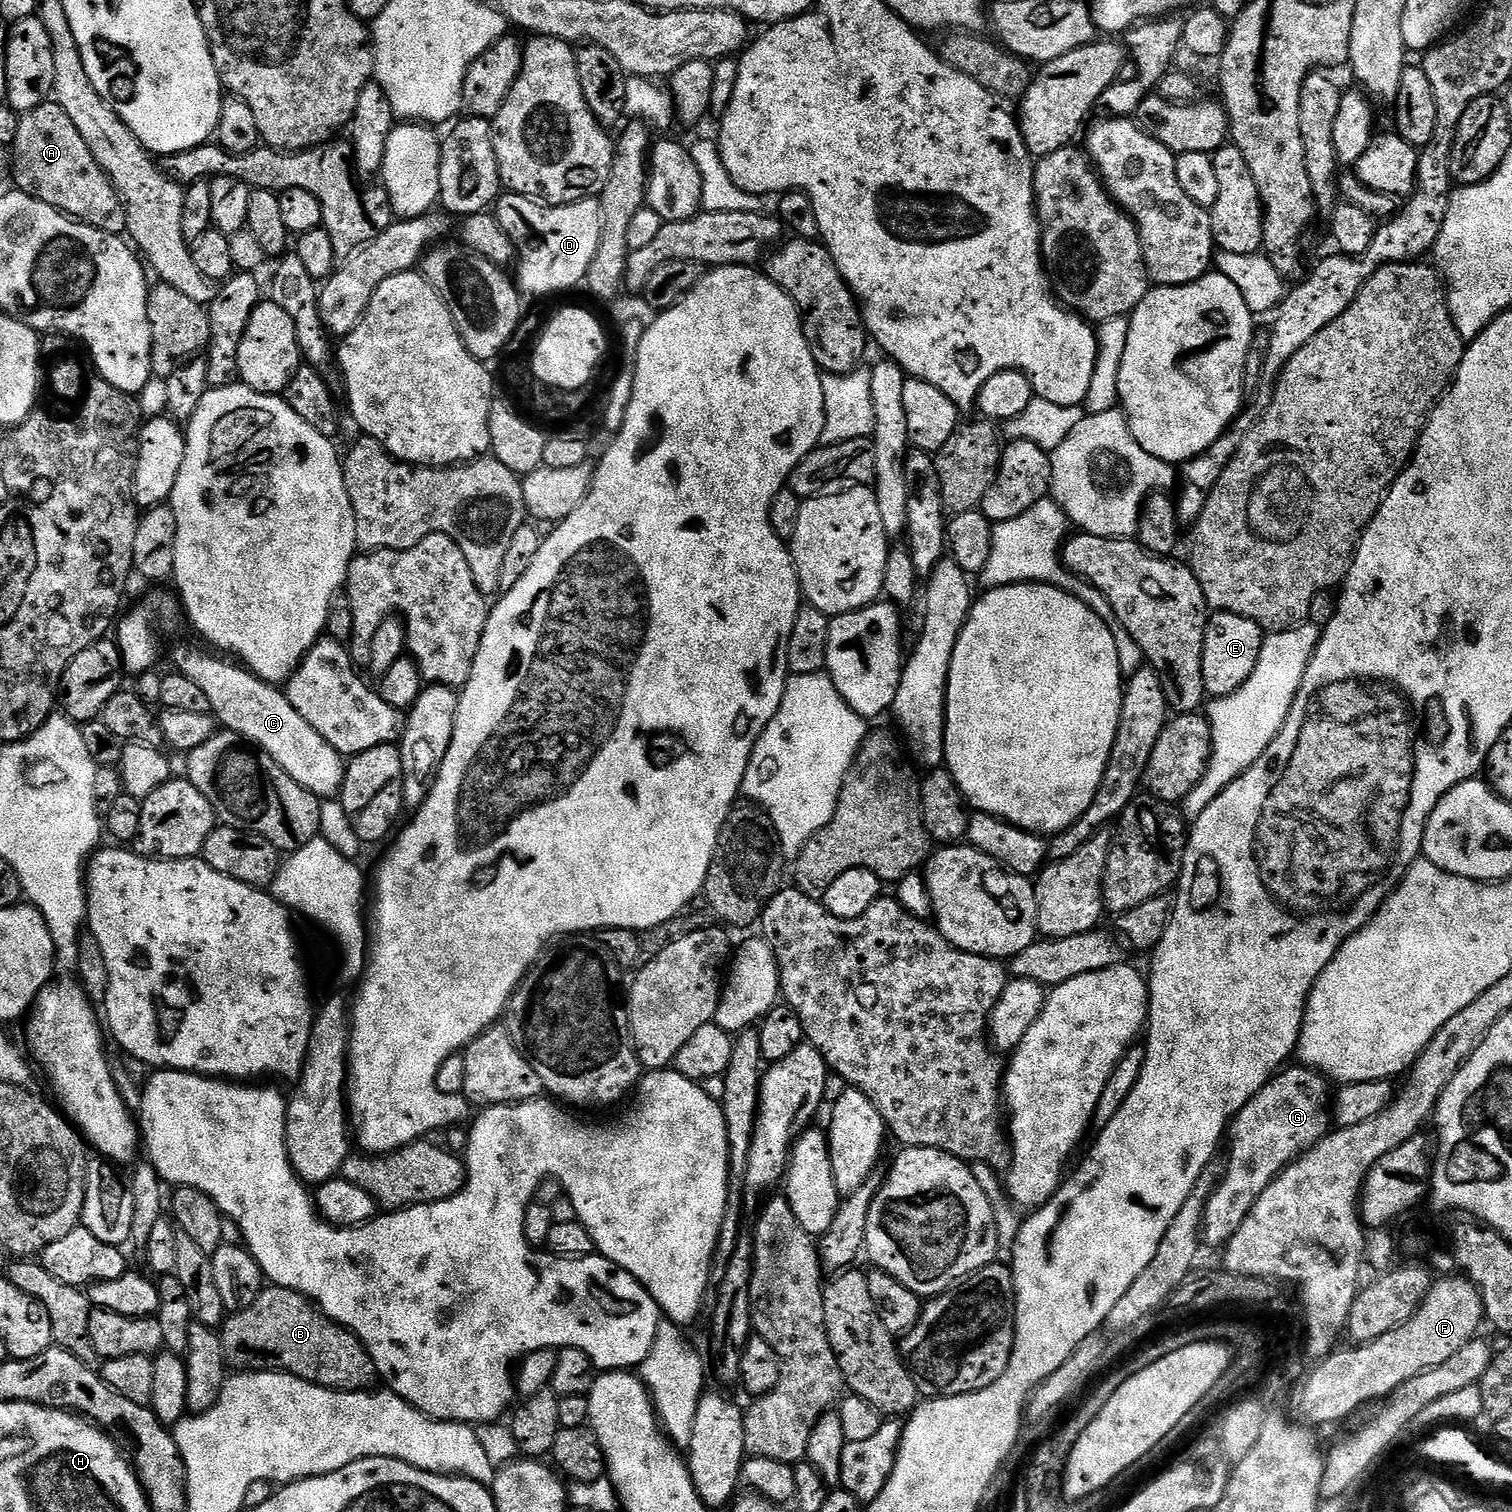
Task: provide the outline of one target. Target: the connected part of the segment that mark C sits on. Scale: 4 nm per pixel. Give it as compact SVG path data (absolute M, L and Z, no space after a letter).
M176 648L172 652L172 660L176 663L173 664L175 671L191 678L206 693L206 699L212 707L211 715L215 716L227 731L237 732L243 740L261 748L267 756L274 758L274 762L282 766L282 770L286 770L286 774L290 774L290 778L294 778L294 782L298 782L313 796L335 797L343 786L346 765L340 753L334 750L334 746L330 746L330 742L326 742L326 738L322 738L322 734L318 734L318 730L314 730L314 726L310 726L310 722L306 722L306 718L302 718L302 714L298 714L298 710L294 710L287 695L277 685L267 684L247 668L235 663L227 664L226 661L219 660L224 658L216 656L203 656L196 648Z

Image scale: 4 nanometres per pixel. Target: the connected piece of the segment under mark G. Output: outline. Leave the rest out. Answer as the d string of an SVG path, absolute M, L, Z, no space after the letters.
M1303 1066L1285 1067L1272 1077L1272 1081L1246 1106L1238 1115L1234 1117L1226 1133L1226 1148L1228 1144L1228 1169L1224 1172L1224 1177L1213 1187L1212 1195L1208 1198L1208 1205L1204 1211L1204 1226L1202 1229L1202 1240L1205 1245L1220 1244L1227 1245L1229 1238L1234 1235L1242 1226L1246 1214L1262 1198L1266 1186L1270 1186L1272 1180L1276 1180L1289 1168L1295 1160L1304 1152L1309 1152L1313 1146L1328 1135L1334 1124L1332 1114L1332 1102L1334 1099L1333 1089L1329 1081L1318 1072Z

